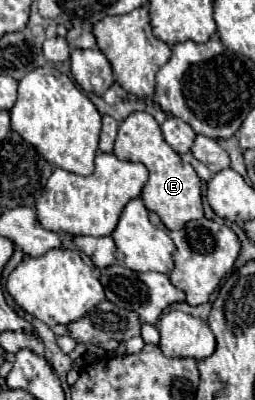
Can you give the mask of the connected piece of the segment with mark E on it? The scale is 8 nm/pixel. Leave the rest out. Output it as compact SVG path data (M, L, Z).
M131 113L121 125L115 141L113 153L123 161L139 161L149 171L149 181L143 187L141 199L145 201L145 207L155 211L163 225L171 229L183 227L187 221L201 219L203 217L203 205L201 205L201 179L195 173L195 169L181 161L181 157L167 145L163 139L161 127L149 113Z

